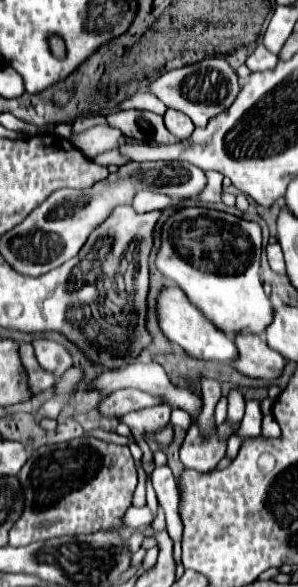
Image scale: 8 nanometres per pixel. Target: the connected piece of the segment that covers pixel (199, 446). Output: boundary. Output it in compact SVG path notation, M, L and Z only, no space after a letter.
M197 424L191 426L179 450L179 458L183 466L197 472L209 472L211 468L217 466L217 462L223 456L225 456L225 446L217 442L217 436L211 436L209 442L203 442Z

